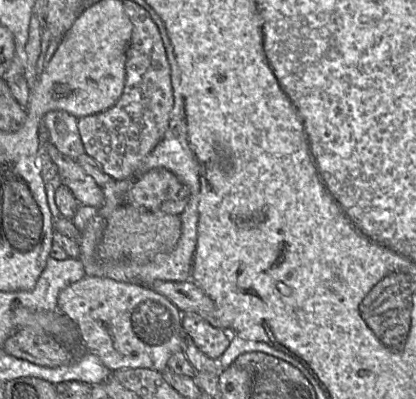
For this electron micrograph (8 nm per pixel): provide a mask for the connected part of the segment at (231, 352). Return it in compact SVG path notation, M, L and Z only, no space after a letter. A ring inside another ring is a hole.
M235 334L231 335L230 344L229 344L228 348L225 350L225 352L218 359L216 359L216 361L219 365L219 369L225 370L235 361L235 359L239 355L241 355L243 353L248 353L248 352L254 352L254 350L266 351L267 355L271 355L273 357L282 359L282 360L290 363L294 367L298 368L308 379L307 371L294 358L292 358L288 355L284 355L284 354L275 352L275 351L279 351L279 350L275 349L274 347L272 347L264 342L243 339Z

